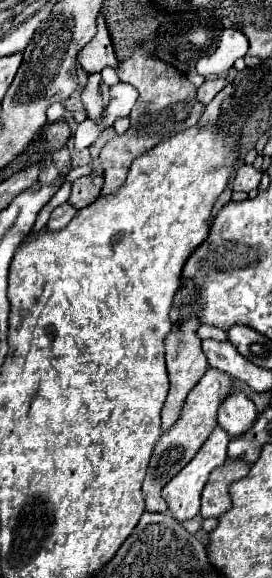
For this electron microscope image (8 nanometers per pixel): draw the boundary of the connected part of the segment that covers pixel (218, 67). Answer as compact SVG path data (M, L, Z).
M224 30L220 44L214 54L202 56L196 62L196 72L206 76L220 76L226 74L232 64L248 52L248 40L240 30Z

